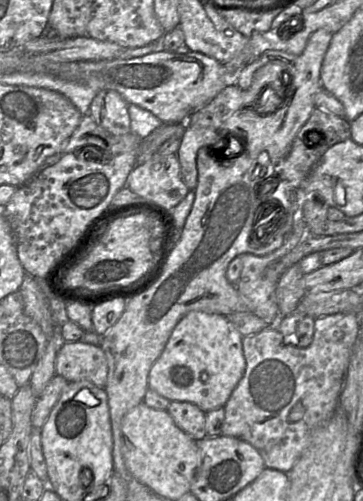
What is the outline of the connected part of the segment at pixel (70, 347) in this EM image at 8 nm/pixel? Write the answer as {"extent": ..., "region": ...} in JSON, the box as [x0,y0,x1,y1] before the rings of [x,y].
{"extent":[55,342,108,388],"region":[[[65,342],[55,358],[55,373],[68,382],[88,381],[104,388],[108,375],[107,359],[99,345]]]}

